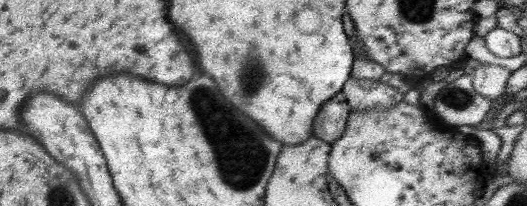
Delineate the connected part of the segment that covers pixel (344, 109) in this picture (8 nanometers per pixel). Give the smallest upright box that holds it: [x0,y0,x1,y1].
[313,92,351,145]

